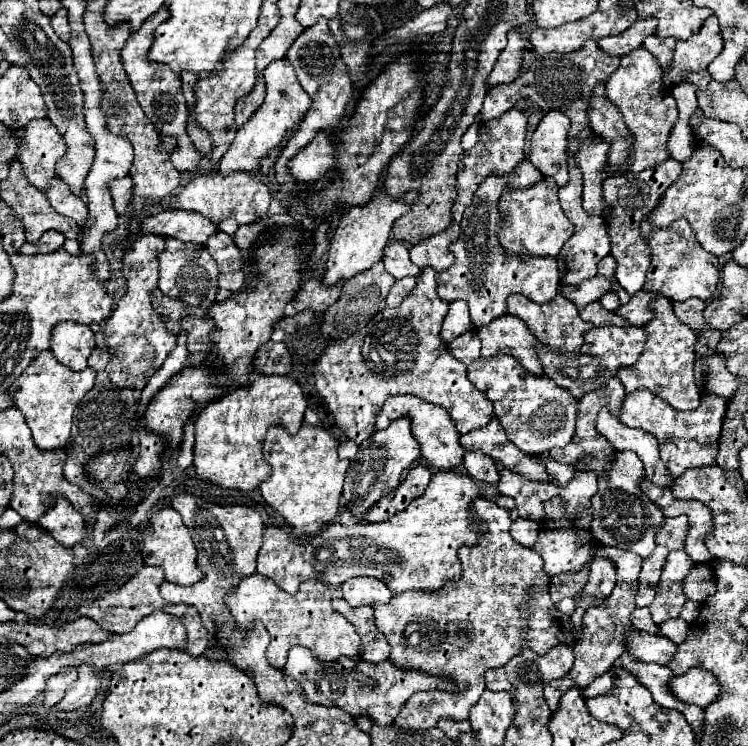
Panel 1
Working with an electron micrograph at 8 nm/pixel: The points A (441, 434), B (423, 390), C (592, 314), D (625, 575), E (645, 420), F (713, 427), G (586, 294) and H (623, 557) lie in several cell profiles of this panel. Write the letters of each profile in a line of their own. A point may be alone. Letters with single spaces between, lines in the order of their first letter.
A
B
C
D H
E F
G

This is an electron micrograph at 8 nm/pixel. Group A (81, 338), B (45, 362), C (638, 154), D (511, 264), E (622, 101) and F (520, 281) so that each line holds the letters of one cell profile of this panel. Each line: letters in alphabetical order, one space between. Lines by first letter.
A
B
C E
D F

